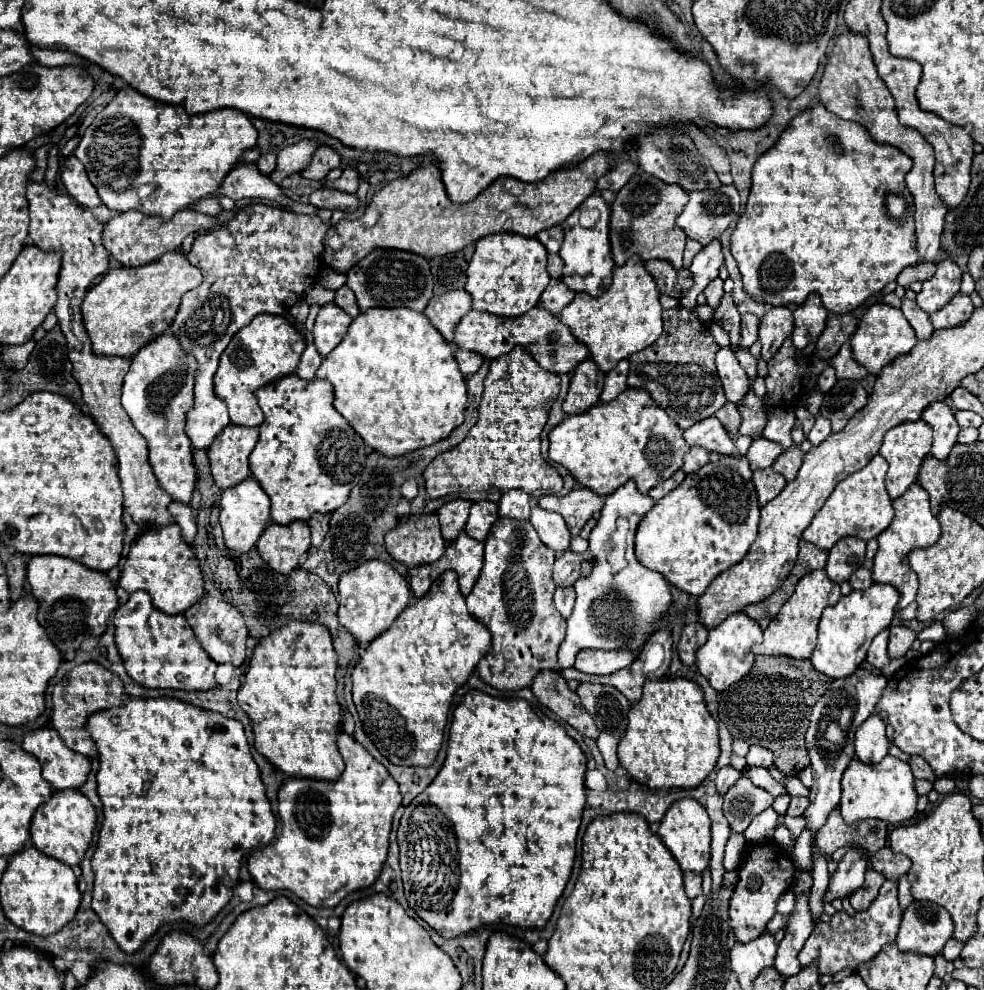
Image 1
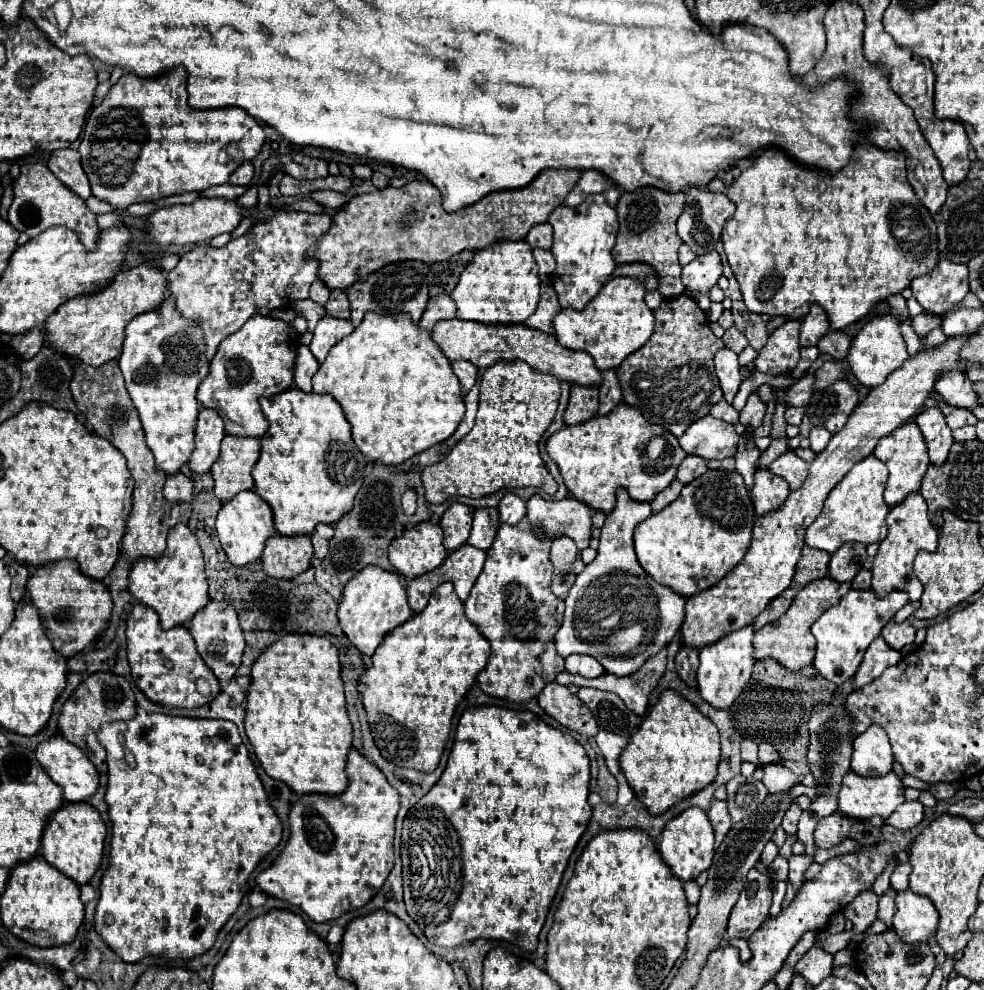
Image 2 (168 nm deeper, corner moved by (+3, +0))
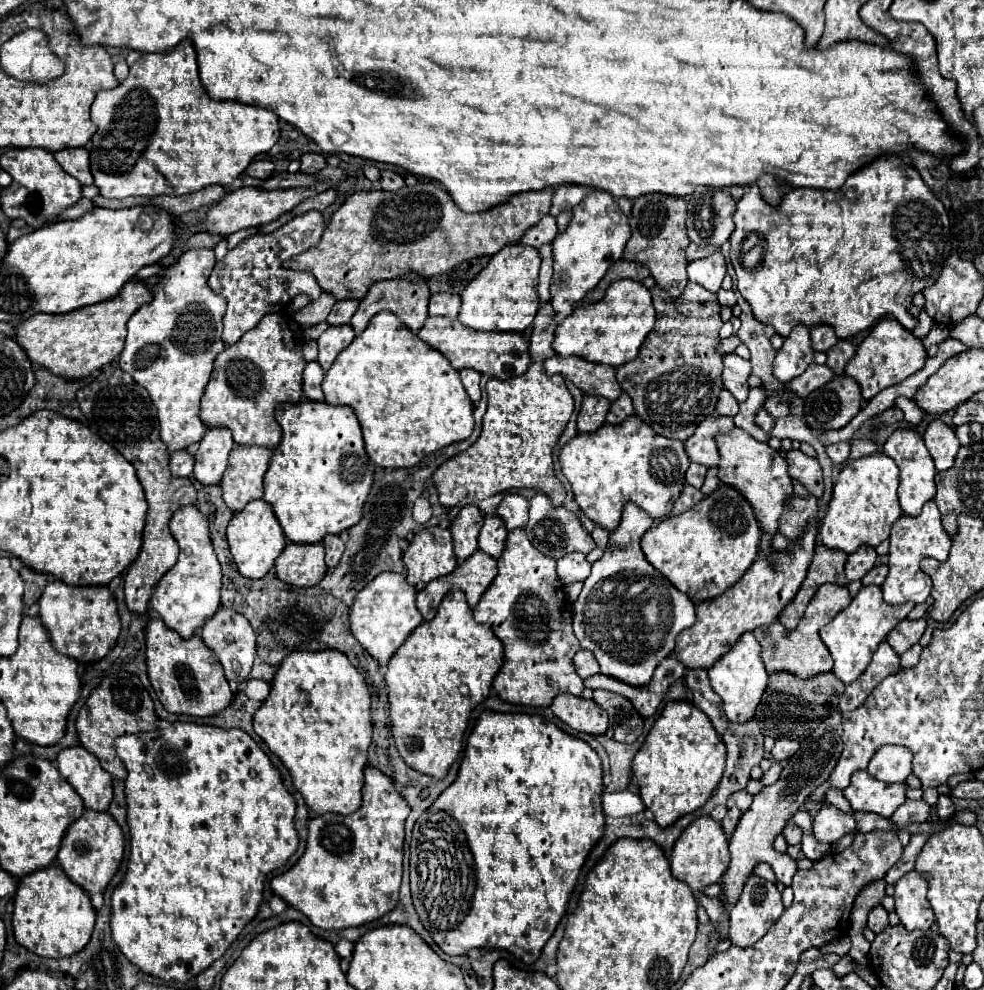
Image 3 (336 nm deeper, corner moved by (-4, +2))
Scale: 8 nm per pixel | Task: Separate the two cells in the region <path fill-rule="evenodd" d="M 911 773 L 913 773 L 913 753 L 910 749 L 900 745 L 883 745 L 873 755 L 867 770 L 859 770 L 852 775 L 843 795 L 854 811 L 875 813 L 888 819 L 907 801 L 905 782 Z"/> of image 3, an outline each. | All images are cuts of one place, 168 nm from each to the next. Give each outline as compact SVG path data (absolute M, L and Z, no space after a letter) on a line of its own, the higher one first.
M883 745L873 755L867 771L870 772L872 777L883 783L905 783L906 777L913 773L913 753L910 752L910 749L900 745Z
M867 770L855 772L843 791L854 811L875 813L888 819L907 801L905 783L883 783Z

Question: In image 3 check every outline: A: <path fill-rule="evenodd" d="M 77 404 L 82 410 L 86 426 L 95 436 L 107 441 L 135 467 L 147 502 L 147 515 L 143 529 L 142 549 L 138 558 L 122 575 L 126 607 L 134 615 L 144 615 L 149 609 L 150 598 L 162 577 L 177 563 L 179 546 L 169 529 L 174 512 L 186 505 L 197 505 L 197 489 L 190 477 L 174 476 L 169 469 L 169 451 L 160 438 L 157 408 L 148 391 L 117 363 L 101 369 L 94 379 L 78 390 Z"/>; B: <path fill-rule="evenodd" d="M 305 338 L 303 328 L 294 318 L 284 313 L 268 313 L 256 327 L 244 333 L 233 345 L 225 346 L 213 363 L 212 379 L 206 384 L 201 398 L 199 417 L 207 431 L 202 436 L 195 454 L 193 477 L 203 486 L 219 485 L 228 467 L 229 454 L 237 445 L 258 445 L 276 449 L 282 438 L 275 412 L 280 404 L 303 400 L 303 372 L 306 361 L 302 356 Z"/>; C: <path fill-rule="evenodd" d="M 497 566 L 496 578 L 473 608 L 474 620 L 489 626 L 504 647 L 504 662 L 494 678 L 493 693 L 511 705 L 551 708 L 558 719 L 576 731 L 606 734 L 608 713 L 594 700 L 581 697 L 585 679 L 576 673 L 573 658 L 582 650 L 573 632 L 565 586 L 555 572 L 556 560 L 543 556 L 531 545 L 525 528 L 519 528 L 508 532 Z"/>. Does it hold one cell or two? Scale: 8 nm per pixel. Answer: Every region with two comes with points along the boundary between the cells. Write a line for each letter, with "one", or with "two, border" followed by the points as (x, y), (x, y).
A: one
B: two, border (207, 428), (225, 426), (231, 433), (235, 443)
C: two, border (580, 696), (562, 692), (551, 702), (551, 707)

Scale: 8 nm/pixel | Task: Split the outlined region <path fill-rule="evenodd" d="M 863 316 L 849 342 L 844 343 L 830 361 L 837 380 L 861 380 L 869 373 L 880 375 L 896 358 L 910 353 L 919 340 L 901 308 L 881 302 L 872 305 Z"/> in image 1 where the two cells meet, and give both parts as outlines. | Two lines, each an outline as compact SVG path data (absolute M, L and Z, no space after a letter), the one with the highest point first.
M881 302L872 305L863 316L856 332L850 336L849 345L855 361L862 365L868 371L868 374L877 376L896 358L910 353L919 339L901 308L891 307L891 305Z
M849 342L844 343L837 355L830 361L831 367L835 369L837 380L861 380L868 375L868 371L859 365L852 356L852 349Z

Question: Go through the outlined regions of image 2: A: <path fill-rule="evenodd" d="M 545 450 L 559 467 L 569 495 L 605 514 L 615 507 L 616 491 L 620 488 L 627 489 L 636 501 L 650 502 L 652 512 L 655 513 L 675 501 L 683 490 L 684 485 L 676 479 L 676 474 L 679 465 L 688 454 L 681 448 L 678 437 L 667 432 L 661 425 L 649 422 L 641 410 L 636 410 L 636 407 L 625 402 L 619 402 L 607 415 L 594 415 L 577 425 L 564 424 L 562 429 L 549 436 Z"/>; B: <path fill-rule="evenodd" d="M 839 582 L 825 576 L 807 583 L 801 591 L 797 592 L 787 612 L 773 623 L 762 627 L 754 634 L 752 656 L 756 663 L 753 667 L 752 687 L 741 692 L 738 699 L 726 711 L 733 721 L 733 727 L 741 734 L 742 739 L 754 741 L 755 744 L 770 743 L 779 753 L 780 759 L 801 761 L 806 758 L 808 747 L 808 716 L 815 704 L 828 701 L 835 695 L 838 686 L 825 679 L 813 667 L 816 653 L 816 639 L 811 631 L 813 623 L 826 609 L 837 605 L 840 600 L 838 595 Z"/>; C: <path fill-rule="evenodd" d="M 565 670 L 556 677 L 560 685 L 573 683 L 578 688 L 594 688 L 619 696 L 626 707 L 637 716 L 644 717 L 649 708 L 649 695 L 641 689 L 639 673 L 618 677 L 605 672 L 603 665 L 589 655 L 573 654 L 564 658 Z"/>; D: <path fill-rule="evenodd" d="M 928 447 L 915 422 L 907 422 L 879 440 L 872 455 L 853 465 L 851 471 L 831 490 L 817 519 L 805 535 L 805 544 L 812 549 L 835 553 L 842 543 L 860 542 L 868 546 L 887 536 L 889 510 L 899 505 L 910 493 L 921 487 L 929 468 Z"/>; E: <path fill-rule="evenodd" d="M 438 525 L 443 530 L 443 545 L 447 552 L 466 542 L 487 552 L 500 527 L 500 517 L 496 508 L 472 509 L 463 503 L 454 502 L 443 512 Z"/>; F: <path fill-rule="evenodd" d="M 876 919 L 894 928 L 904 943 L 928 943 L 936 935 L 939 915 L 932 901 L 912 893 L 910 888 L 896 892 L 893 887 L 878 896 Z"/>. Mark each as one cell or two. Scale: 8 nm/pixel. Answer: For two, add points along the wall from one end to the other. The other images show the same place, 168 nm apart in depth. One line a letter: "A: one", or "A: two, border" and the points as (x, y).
A: two, border (675, 479), (665, 486), (650, 502)
B: two, border (757, 661), (767, 657), (774, 658), (789, 670), (797, 670), (806, 664), (812, 664)
C: two, border (565, 670), (587, 678), (594, 678), (606, 673)
D: two, border (872, 454), (886, 467), (887, 478), (883, 499), (891, 507)
E: two, border (474, 509), (472, 511), (469, 534), (466, 538), (467, 541)
F: two, border (896, 892), (894, 910), (892, 927)

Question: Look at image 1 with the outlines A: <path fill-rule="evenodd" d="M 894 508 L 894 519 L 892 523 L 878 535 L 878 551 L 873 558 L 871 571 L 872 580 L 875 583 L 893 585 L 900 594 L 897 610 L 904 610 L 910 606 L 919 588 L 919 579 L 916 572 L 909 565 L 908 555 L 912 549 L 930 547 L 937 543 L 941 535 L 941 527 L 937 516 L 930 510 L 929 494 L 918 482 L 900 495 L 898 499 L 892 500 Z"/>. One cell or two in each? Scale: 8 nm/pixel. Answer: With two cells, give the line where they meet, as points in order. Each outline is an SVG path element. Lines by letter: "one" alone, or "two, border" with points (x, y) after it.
A: one

